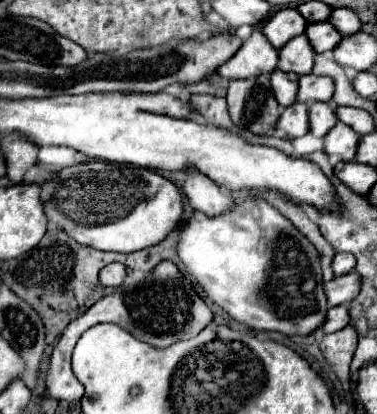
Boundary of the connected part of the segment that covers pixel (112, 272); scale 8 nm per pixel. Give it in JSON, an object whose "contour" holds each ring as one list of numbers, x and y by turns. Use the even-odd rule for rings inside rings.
{"contour":[[110,263,110,265,106,265,100,271,100,283,104,287,118,287,118,285,122,285,124,277,126,277,126,265,122,265,122,263]]}

